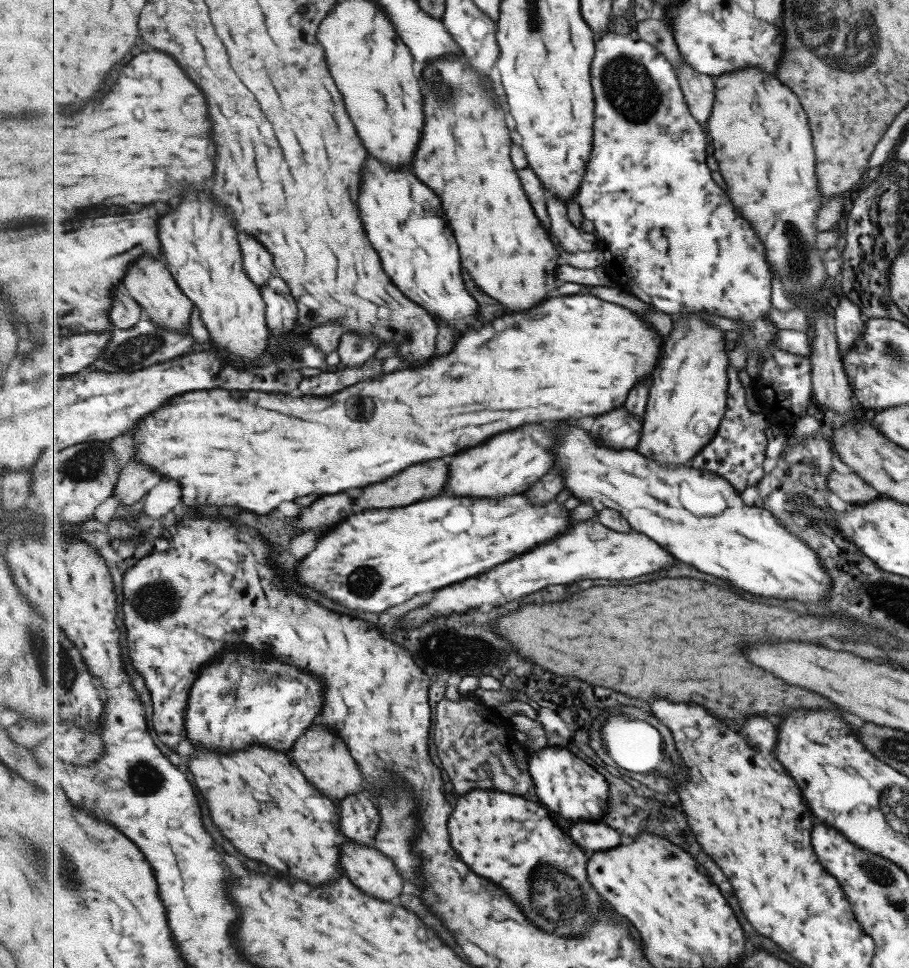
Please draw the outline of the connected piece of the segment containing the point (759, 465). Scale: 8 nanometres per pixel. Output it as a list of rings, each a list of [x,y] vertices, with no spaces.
[[[729,364],[729,398],[727,398],[727,412],[725,418],[719,426],[719,430],[709,445],[705,446],[695,458],[690,466],[698,469],[707,469],[717,473],[731,481],[733,487],[741,492],[745,488],[757,485],[765,475],[763,464],[765,464],[765,454],[767,454],[767,434],[765,430],[772,423],[772,418],[765,414],[754,413],[747,404],[745,398],[745,388],[739,380],[737,369]]]

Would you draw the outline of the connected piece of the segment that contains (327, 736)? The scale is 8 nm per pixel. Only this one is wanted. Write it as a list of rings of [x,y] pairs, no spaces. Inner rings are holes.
[[[313,724],[304,736],[299,737],[291,756],[295,758],[295,763],[303,770],[307,779],[331,799],[342,801],[351,794],[364,792],[365,777],[357,759],[351,755],[349,745],[323,724]]]

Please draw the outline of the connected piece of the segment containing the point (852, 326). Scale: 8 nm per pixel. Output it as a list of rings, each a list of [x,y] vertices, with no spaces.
[[[843,293],[834,309],[834,333],[835,342],[839,354],[847,353],[847,349],[853,345],[859,332],[863,331],[864,322],[861,321],[861,313],[853,301],[845,297]]]

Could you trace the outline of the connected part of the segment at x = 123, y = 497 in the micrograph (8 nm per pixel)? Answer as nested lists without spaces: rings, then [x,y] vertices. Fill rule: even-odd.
[[[131,460],[120,474],[113,495],[124,505],[135,504],[159,482],[159,478],[161,474],[151,466],[143,464],[141,460]]]

